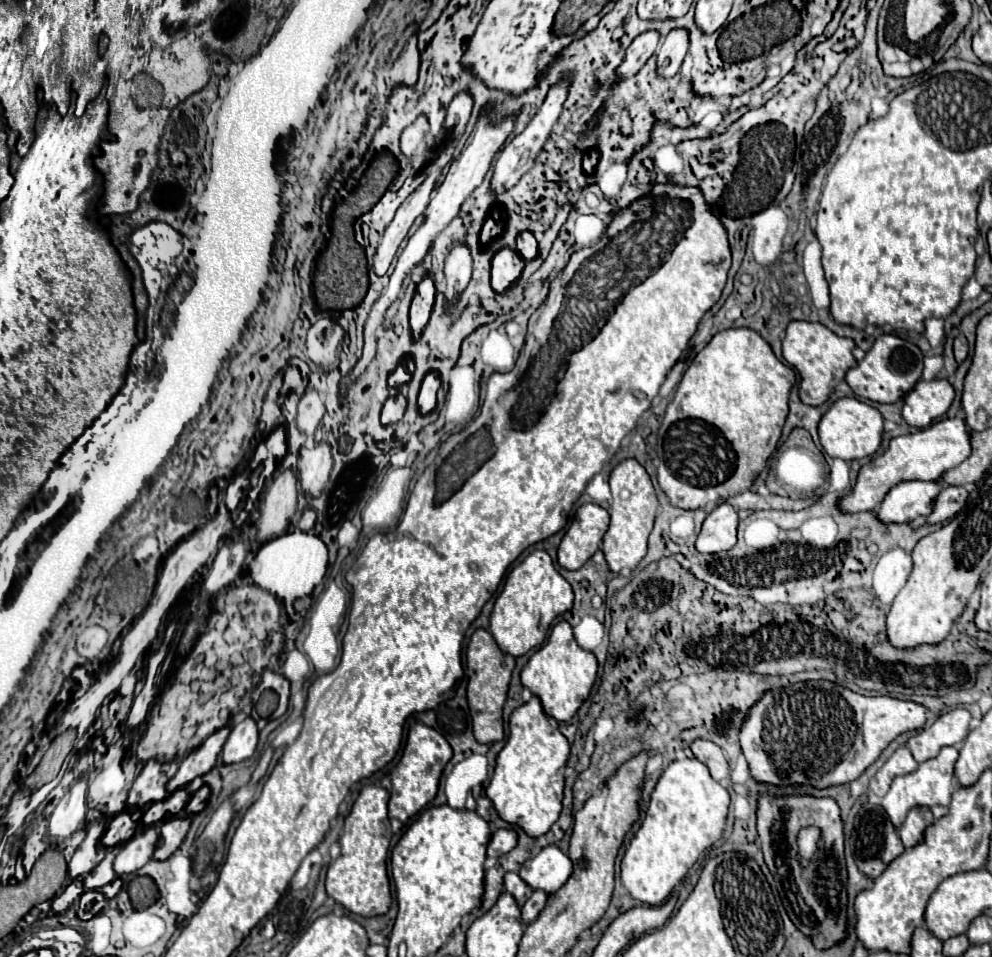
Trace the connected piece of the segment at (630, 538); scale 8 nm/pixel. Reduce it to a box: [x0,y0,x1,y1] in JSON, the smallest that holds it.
[603,459,659,573]

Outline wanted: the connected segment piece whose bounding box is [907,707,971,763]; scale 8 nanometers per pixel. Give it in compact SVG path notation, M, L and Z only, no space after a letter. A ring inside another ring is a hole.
M963 707L943 713L933 725L919 729L909 737L907 747L911 749L917 763L923 763L939 753L943 745L955 745L967 737L971 713Z

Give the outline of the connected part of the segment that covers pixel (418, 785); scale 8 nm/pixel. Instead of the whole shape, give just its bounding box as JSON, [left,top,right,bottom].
[389,723,453,823]

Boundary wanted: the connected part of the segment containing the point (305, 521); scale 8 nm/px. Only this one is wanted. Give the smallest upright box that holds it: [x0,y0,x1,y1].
[299,507,315,531]

